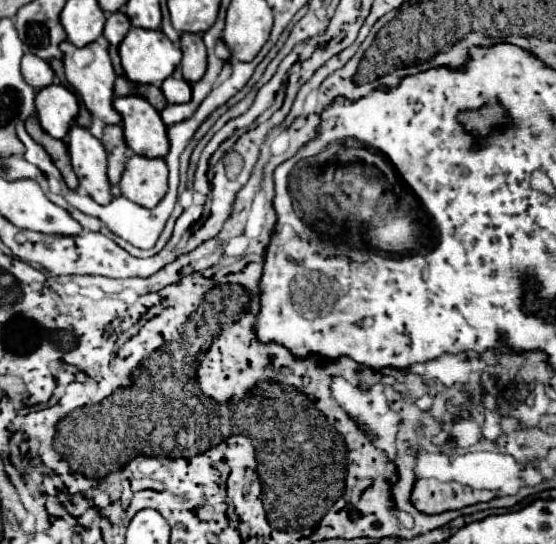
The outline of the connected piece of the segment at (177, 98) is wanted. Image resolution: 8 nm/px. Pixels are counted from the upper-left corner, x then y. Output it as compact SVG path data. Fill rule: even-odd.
M179 75L167 77L161 85L161 91L169 103L189 103L191 101L191 85Z

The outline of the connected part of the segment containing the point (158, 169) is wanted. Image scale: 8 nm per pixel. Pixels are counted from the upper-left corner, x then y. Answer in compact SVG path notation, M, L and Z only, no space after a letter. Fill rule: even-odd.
M135 155L127 161L123 179L119 183L121 193L141 205L155 207L167 193L167 165L163 159L149 159Z

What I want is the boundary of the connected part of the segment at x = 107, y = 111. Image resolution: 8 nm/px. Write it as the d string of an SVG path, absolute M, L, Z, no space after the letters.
M63 41L61 45L63 51L63 65L65 65L65 75L71 87L77 91L85 107L91 111L91 115L103 119L107 125L115 125L121 121L121 115L113 109L113 83L115 83L115 71L111 65L109 51L101 47L99 43L89 43L83 49L77 49L71 41Z

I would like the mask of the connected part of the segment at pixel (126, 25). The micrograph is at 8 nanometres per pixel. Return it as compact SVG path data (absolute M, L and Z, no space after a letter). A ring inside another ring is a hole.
M117 11L117 13L111 13L107 17L107 23L105 23L105 31L103 31L103 37L109 41L109 45L117 47L123 37L127 35L127 31L131 29L131 23L127 19L127 15L123 11Z

